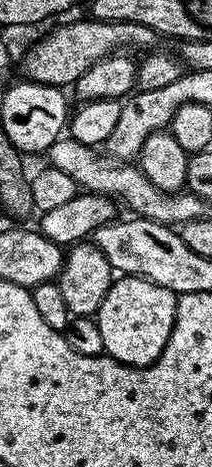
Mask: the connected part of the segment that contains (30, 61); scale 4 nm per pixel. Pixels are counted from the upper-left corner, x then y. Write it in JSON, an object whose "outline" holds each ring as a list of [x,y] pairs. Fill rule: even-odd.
{"outline":[[[84,17],[84,19],[77,20],[76,23],[67,23],[64,27],[59,27],[56,31],[49,32],[44,39],[36,41],[35,47],[29,48],[24,53],[23,63],[27,66],[26,78],[33,83],[44,83],[50,87],[67,89],[79,80],[81,73],[85,73],[85,69],[97,65],[97,61],[122,52],[124,49],[131,49],[127,47],[154,48],[156,46],[155,39],[157,40],[157,32],[140,23],[106,23],[104,19]]]}

